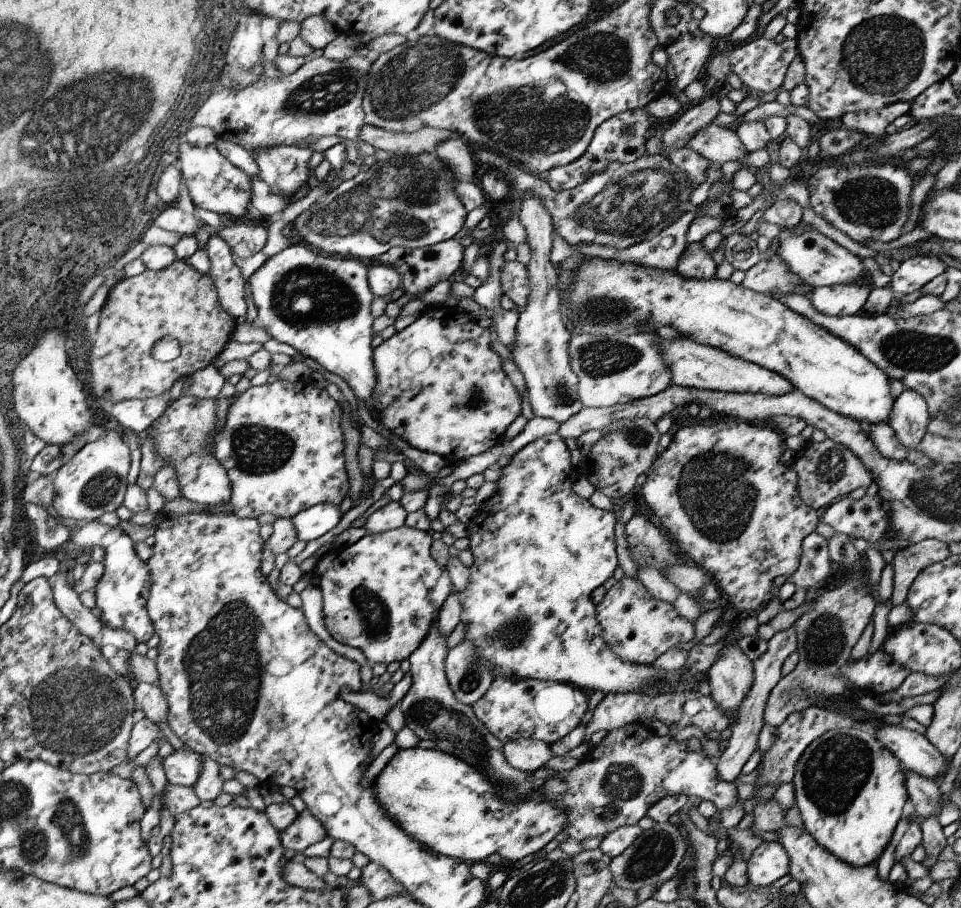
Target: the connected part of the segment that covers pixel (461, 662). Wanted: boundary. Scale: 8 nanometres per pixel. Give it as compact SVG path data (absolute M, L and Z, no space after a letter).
M460 642L447 652L445 673L456 700L468 706L473 705L479 698L482 698L494 678L489 667L475 653L474 647L464 642Z

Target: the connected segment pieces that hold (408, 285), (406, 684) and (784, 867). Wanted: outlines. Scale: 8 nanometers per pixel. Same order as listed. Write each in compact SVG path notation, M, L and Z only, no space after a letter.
M450 239L435 245L411 249L408 247L394 247L376 258L374 263L384 263L393 266L401 276L401 287L404 294L414 299L422 299L423 294L438 282L448 280L456 270L461 268L463 252L460 240Z
M410 672L403 676L401 685L398 685L387 697L381 697L373 691L360 691L359 693L344 689L340 693L340 698L344 699L347 703L352 704L357 709L363 710L376 719L378 722L384 722L387 713L396 705L397 702L402 700L403 696L408 692L412 684Z
M764 841L747 862L749 883L767 887L789 874L789 854L779 842Z

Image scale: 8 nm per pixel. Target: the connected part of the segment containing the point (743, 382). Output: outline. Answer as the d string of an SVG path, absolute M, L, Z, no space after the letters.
M680 336L679 340L673 342L661 338L659 341L663 359L670 367L671 382L674 385L725 393L750 393L753 395L760 393L777 397L794 390L794 385L780 373L772 372L711 346L698 344L691 338Z

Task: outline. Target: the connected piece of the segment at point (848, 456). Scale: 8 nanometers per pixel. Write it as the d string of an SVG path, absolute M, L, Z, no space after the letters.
M825 439L822 442L809 441L798 454L792 468L798 477L798 490L802 502L819 513L838 498L846 497L856 488L868 488L873 482L870 471L860 459L843 444Z

